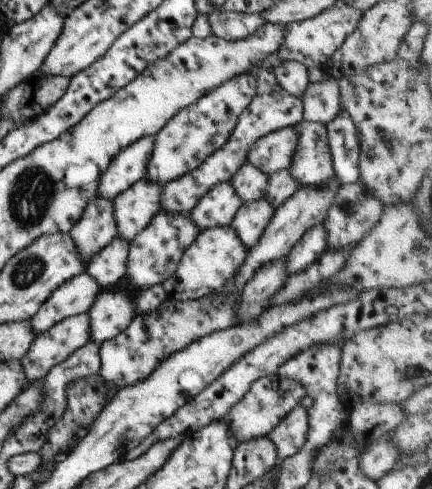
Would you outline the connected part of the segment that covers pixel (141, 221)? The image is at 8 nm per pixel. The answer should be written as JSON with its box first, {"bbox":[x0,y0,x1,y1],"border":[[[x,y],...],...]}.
{"bbox":[113,178,162,241],"border":[[[142,178],[114,200],[113,216],[118,236],[122,240],[132,241],[161,210],[162,187]]]}

